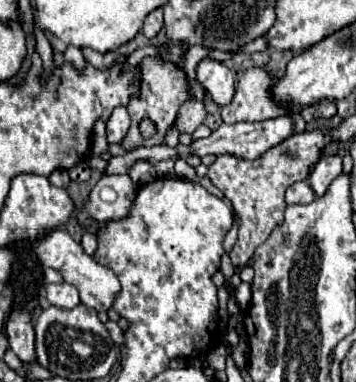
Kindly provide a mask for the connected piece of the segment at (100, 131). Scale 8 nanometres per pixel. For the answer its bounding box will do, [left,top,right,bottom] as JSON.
[92,121,108,155]

